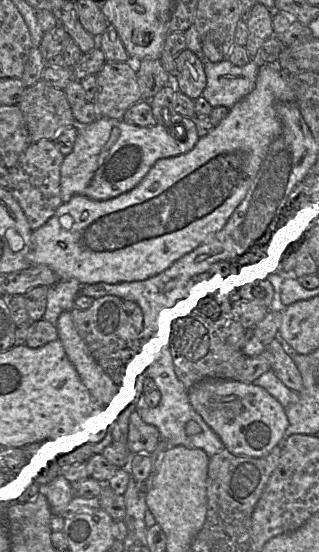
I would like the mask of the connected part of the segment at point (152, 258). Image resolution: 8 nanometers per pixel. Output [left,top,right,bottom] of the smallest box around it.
[26,64,299,284]

